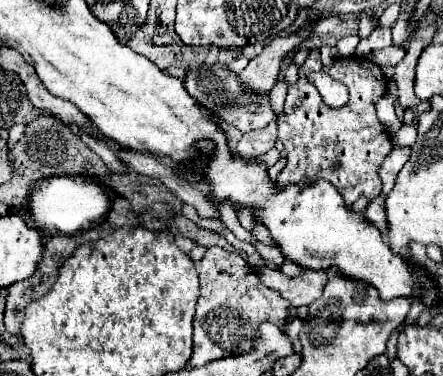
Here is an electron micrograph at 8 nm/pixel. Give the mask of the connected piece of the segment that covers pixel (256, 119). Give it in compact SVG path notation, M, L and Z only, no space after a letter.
M258 96L254 102L240 106L240 108L214 108L214 114L224 120L226 124L236 126L240 132L250 132L250 130L258 130L264 128L268 122L272 122L276 116L270 108L268 96Z

